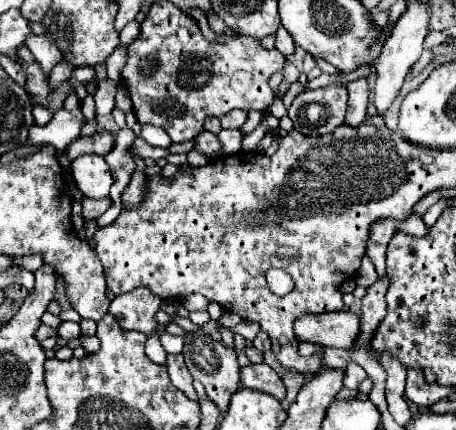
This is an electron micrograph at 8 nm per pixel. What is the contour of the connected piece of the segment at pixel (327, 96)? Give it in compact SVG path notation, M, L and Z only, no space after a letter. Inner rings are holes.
M331 84L331 86L325 86L321 90L309 90L299 98L307 98L309 102L317 102L317 104L331 110L331 116L325 120L325 124L321 124L319 128L313 130L317 136L329 134L337 126L343 124L345 108L347 108L347 88L343 84Z

